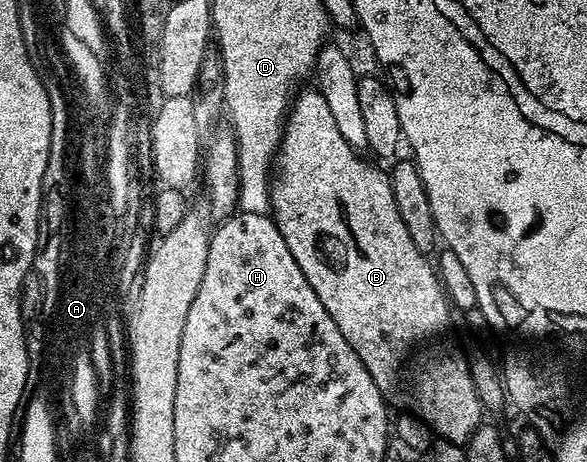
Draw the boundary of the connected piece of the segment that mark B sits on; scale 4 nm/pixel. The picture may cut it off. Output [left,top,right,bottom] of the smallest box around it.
[270,87,484,443]

